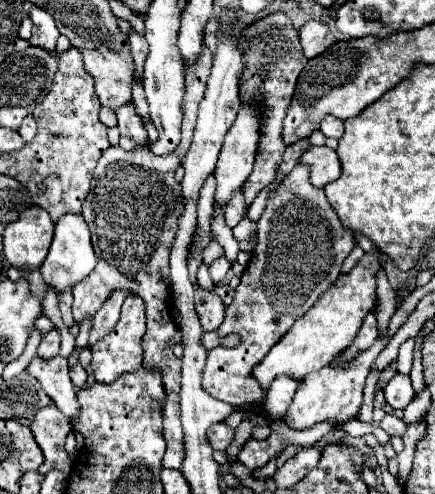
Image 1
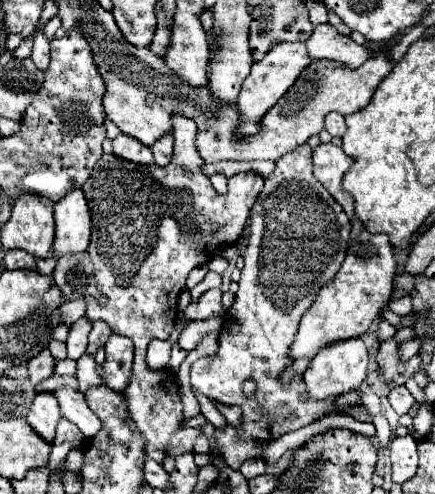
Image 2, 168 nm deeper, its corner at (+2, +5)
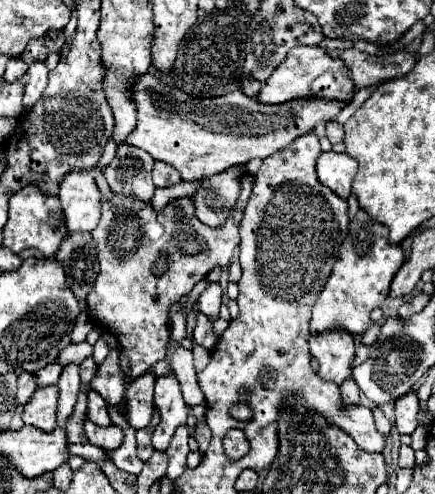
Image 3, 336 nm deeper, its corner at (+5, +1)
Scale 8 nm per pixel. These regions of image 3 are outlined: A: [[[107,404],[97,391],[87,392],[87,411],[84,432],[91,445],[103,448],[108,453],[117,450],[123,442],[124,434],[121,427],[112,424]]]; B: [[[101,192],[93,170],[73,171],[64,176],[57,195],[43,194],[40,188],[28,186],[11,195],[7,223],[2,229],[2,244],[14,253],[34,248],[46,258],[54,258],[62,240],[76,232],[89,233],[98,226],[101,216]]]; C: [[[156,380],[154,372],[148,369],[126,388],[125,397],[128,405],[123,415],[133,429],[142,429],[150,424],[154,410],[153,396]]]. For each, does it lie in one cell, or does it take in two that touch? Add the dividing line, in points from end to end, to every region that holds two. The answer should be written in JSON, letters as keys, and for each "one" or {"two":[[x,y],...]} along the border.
{"A":{"two":[[86,418],[102,426],[111,424]]},"B":{"two":[[57,195],[62,215],[68,234]]},"C":"one"}

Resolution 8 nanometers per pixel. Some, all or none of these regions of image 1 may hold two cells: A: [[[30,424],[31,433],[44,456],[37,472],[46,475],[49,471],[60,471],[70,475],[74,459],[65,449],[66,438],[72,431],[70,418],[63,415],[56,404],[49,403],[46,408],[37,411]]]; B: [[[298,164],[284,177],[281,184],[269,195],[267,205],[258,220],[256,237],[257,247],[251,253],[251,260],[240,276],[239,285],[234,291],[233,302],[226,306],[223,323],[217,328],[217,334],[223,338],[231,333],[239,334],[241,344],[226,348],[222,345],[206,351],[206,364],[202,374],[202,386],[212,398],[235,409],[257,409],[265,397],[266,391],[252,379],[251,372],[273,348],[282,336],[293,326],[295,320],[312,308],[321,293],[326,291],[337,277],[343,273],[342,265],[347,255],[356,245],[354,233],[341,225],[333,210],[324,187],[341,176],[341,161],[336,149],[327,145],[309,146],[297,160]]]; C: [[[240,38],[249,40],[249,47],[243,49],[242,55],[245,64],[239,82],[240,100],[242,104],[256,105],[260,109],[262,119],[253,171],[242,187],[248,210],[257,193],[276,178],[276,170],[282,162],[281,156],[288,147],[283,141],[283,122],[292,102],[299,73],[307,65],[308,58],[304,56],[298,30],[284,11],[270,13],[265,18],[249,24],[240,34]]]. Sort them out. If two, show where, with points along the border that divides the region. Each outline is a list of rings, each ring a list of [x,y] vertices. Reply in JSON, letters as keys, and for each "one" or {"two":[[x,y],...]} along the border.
{"A":"one","B":{"two":[[298,163],[304,163],[307,166],[309,180],[314,185],[323,187]]},"C":"one"}

